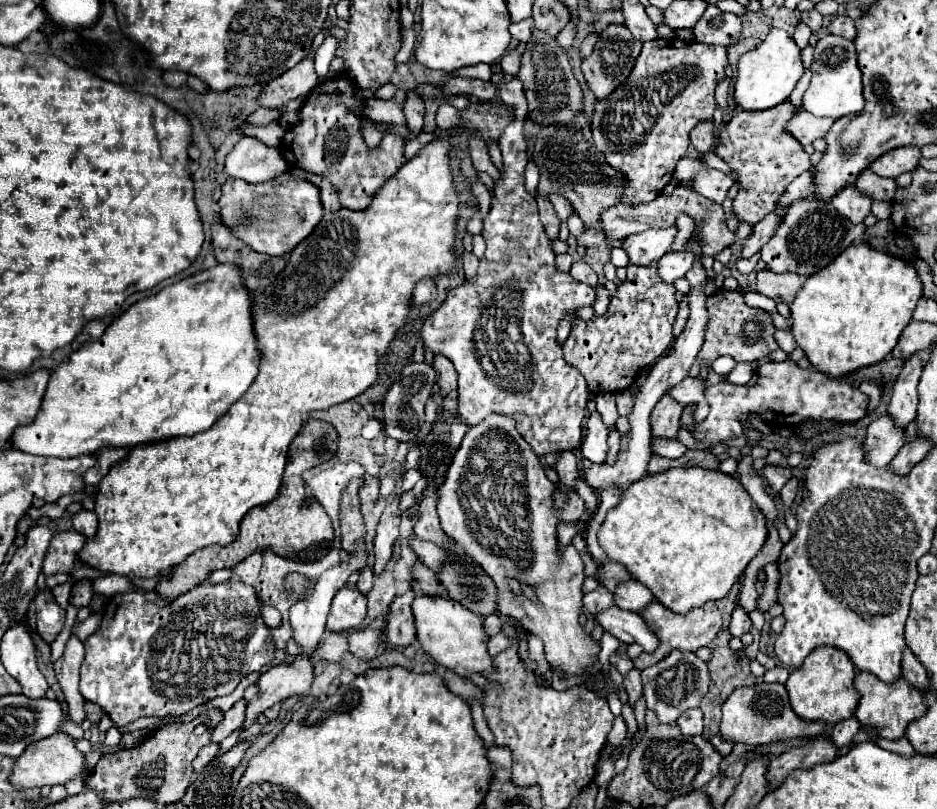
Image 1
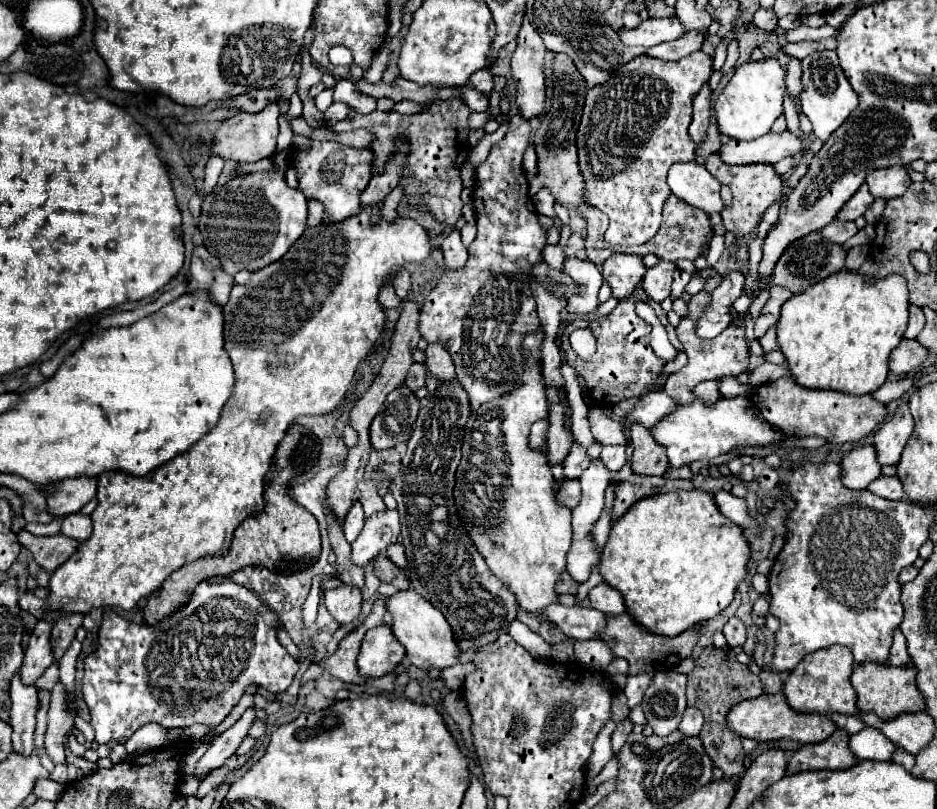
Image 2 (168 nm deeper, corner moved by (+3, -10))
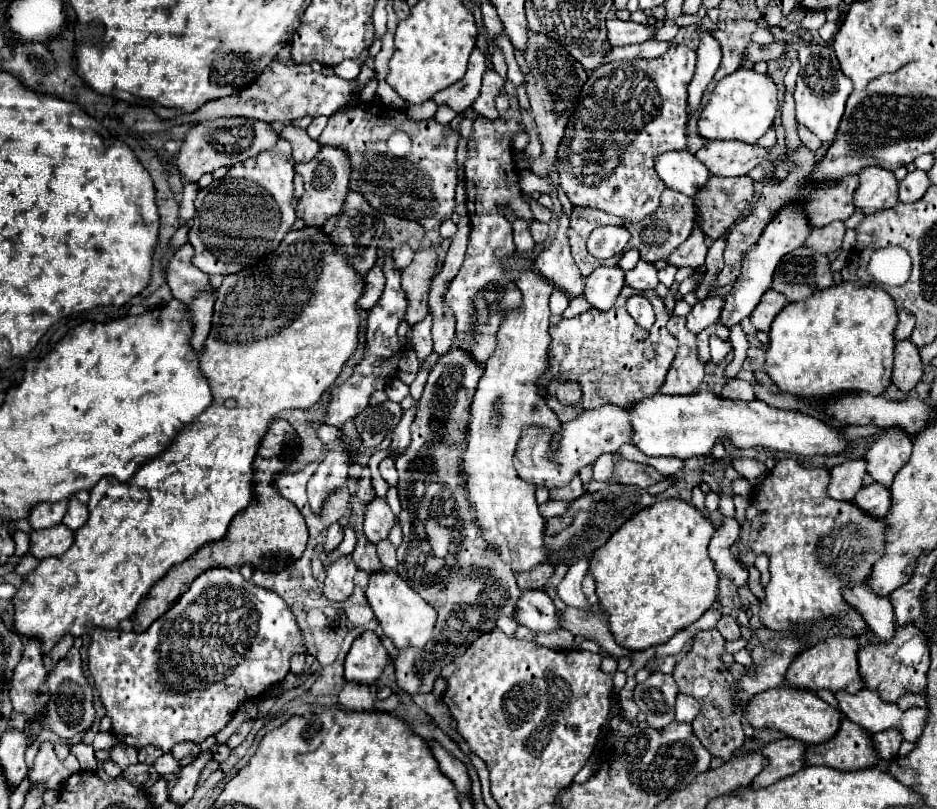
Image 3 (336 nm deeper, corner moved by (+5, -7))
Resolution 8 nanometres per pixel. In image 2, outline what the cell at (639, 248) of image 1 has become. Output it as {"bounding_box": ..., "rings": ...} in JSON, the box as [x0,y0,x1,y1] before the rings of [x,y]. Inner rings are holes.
{"bounding_box":[602,252,646,300],"rings":[[[614,252],[602,264],[604,280],[612,286],[614,296],[618,296],[620,300],[624,300],[636,290],[636,286],[642,282],[644,272],[646,272],[646,264],[644,264],[644,256],[640,254]]]}

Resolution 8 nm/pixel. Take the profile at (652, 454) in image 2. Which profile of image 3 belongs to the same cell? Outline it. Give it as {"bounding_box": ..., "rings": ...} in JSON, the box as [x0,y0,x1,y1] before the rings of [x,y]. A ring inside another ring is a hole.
{"bounding_box":[614,459,666,489],"rings":[[[620,459],[614,465],[614,481],[622,483],[622,485],[638,485],[638,487],[646,489],[652,483],[658,483],[658,481],[664,481],[664,479],[666,479],[666,475],[658,473],[650,465],[634,463],[634,461],[628,461],[628,459]]]}

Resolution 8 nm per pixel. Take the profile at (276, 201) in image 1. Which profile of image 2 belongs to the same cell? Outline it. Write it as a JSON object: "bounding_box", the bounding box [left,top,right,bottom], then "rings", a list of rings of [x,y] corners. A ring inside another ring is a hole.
{"bounding_box":[196,148,306,274],"rings":[[[290,148],[276,154],[274,160],[280,166],[278,172],[254,172],[242,178],[232,178],[224,186],[216,186],[202,202],[202,212],[196,218],[204,246],[220,258],[226,272],[236,274],[240,270],[260,270],[284,256],[288,248],[306,230],[306,196],[286,184],[286,160]]]}

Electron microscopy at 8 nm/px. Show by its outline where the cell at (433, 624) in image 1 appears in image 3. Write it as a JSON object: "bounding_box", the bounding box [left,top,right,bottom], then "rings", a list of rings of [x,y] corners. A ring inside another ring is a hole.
{"bounding_box":[366,569,436,647],"rings":[[[380,569],[378,573],[372,573],[366,585],[366,599],[372,607],[378,623],[382,625],[382,631],[386,637],[394,641],[396,647],[424,647],[434,631],[436,623],[436,611],[422,601],[418,593],[414,593],[404,579],[400,579],[396,573],[390,573],[386,569]]]}

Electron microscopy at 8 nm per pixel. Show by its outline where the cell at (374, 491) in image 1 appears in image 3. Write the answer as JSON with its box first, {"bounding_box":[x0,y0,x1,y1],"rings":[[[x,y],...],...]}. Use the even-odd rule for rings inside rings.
{"bounding_box":[324,523,344,553],"rings":[[[332,523],[332,525],[328,527],[328,531],[326,531],[324,553],[332,553],[332,551],[334,551],[334,549],[340,545],[342,537],[344,537],[344,531],[342,531],[342,527],[340,527],[338,523]]]}

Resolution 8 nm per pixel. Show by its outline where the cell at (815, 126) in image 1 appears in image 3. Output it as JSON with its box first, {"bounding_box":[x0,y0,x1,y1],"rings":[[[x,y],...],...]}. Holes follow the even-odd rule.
{"bounding_box":[696,141,768,177],"rings":[[[708,141],[696,157],[708,167],[710,175],[740,177],[764,163],[768,149],[758,145],[746,145],[742,141]]]}

